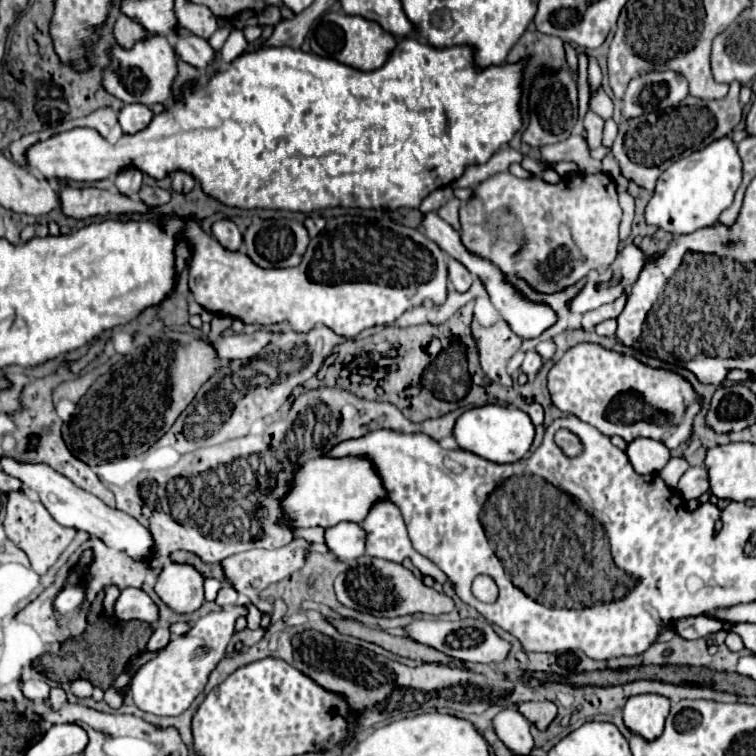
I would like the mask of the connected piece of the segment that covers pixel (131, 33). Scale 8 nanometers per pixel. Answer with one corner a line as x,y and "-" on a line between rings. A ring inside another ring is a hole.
121,16
115,24
115,36
117,36
117,42
123,46
123,48
133,48
139,40
147,38
147,36
153,36
151,32
147,32
137,20
131,20
127,16

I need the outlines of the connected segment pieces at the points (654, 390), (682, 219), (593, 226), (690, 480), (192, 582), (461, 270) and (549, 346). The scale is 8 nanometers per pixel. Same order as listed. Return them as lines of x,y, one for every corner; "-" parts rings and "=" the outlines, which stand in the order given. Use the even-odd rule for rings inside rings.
589,342
567,350
551,368
549,392
561,412
575,414
605,436
617,434
625,442
645,436
663,442
669,450
691,440
695,416
703,408
703,398
679,372
653,368
629,354
=
727,134
711,142
703,150
679,158
661,174
653,198
649,200
645,210
647,224
663,228
675,236
691,234
699,228
711,226
719,218
719,214
733,204
733,196
741,184
741,176
743,162
731,134
=
499,172
473,188
471,200
459,208
459,222
463,246
475,256
487,256
491,264
495,264
491,248
501,242
503,226
509,226
505,236
515,236
519,242
511,254
513,272
541,294
555,294
573,286
589,270
609,266
619,254
621,206
613,178
603,172
575,174
559,184
549,184
541,176
517,178
=
691,466
679,480
677,492
683,496
683,500
699,498
701,494
709,492
707,484
707,466
=
167,562
155,584
161,600
179,614
191,614
203,604
203,574
191,564
=
447,258
447,268
449,268
451,284
455,286
455,290
457,292
467,292
467,288
471,288
471,284
473,284
471,272
467,272
467,268
453,258
=
545,340
545,342
539,342
535,350
541,354
541,358
543,358
543,360
551,360
551,358
555,356
557,346
553,344
553,340

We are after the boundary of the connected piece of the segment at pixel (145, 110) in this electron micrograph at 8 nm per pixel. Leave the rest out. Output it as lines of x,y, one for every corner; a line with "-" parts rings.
127,104
119,114
119,124
125,134
135,134
153,120
153,110
145,104

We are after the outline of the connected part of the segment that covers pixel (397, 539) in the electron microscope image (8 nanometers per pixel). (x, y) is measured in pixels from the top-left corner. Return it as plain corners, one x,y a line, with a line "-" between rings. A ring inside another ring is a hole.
389,500
377,502
377,504
371,508
369,516
361,522
361,526
363,526
365,532
367,532
367,554
369,554
369,556
383,558
383,560
391,560
391,562
403,562
405,558
409,558
409,560
421,570
421,574
435,578
439,584
443,584
443,582
447,580
447,576
437,568
437,564
431,564
431,560
427,560
425,556
419,556
419,552
415,552
411,540
407,538
407,528
405,528
403,516
401,516
399,508
397,508
393,502
389,502

